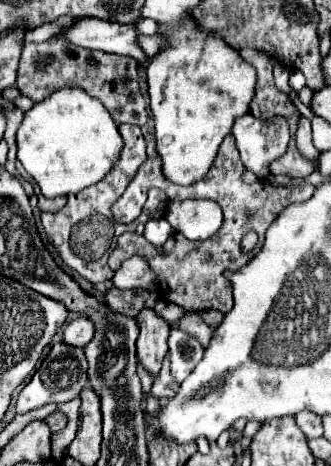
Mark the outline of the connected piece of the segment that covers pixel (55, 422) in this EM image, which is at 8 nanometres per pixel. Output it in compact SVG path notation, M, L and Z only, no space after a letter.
M54 411L50 417L46 417L46 423L48 423L52 433L58 433L58 431L62 431L66 427L66 415L60 413L60 411Z

